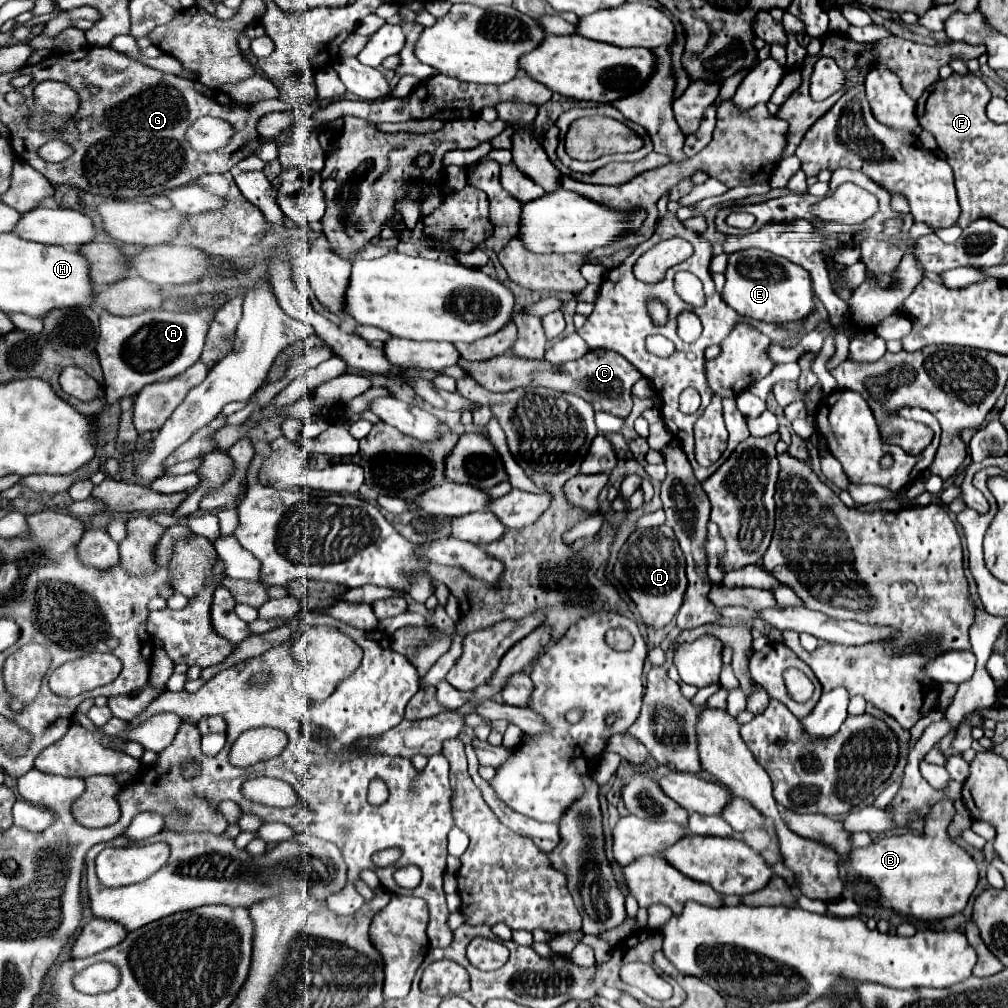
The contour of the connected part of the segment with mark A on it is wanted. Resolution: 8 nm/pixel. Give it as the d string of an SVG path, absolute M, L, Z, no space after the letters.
M208 305L190 313L146 311L144 315L118 317L112 313L100 315L100 335L96 353L104 371L106 405L110 407L124 395L138 395L144 385L160 379L172 379L184 373L200 359L216 307Z

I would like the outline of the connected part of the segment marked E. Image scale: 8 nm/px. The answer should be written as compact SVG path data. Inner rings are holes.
M748 249L728 255L724 301L738 313L756 321L788 325L798 323L816 311L812 279L800 265L762 249Z

